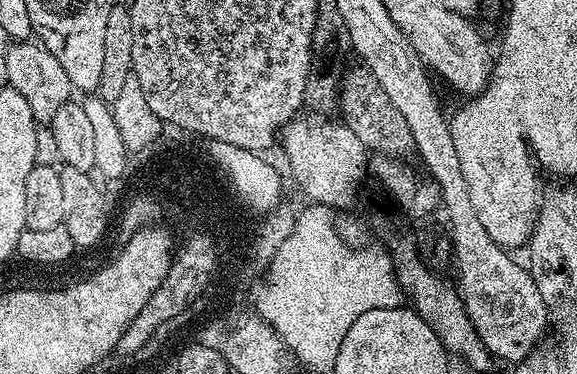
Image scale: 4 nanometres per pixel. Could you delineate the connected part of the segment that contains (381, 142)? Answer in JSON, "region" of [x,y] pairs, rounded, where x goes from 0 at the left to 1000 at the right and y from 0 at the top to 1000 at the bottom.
{"region":[[[627,176],[603,179],[594,195],[594,233],[588,241],[586,297],[594,299],[593,329],[600,332],[619,369],[634,390],[638,409],[655,414],[664,422],[705,422],[719,406],[716,358],[709,358],[709,337],[702,329],[702,316],[681,273],[667,254],[667,241],[646,209],[641,187]]]}

